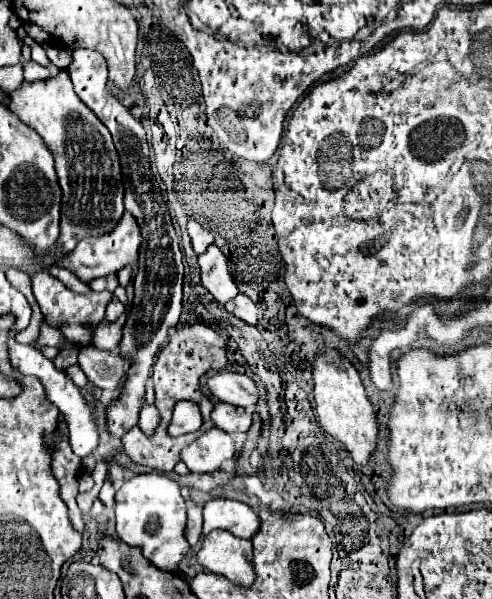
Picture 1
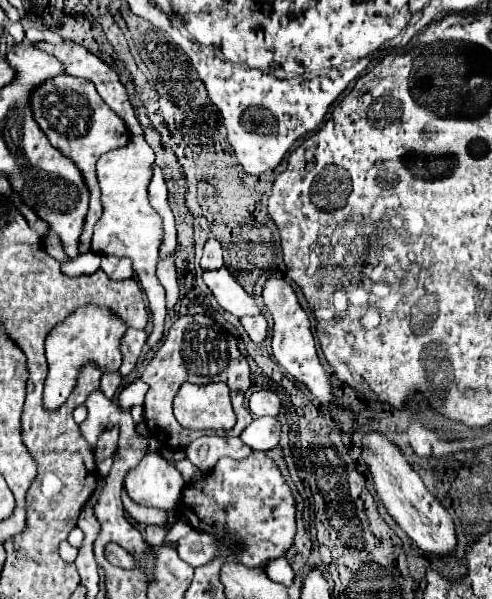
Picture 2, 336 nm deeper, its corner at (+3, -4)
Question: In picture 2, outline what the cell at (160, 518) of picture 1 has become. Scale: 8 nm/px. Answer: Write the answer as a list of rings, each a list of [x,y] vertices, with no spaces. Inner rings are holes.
[[[154,450],[146,454],[138,466],[128,470],[124,488],[136,504],[168,512],[176,508],[176,502],[180,502],[184,478],[172,460],[166,460],[158,450]]]

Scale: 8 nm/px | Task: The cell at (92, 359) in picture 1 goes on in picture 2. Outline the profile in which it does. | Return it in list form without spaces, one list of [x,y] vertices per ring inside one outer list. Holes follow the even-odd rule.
[[[134,380],[132,384],[124,386],[118,394],[118,402],[124,410],[130,410],[130,406],[134,404],[142,404],[144,402],[144,396],[148,392],[148,386],[142,382],[142,380]]]

